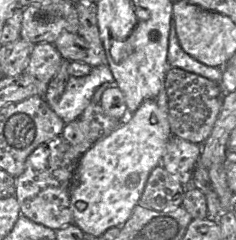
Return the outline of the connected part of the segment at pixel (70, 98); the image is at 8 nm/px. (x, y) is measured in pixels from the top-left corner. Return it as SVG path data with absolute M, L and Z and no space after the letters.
M107 64L92 67L91 72L83 77L70 76L62 95L56 102L50 103L50 107L67 124L78 118L87 108L96 89L109 82L115 82L115 79Z

